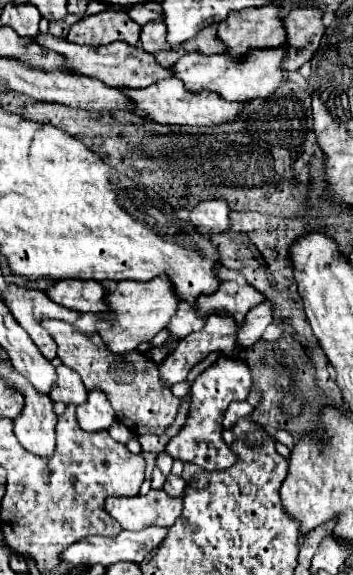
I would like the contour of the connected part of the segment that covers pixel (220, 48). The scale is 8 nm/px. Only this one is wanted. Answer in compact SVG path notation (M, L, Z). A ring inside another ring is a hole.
M212 23L201 29L193 38L196 45L186 45L186 51L198 49L198 51L204 51L204 53L224 53L226 45L218 39L217 26L217 23Z

